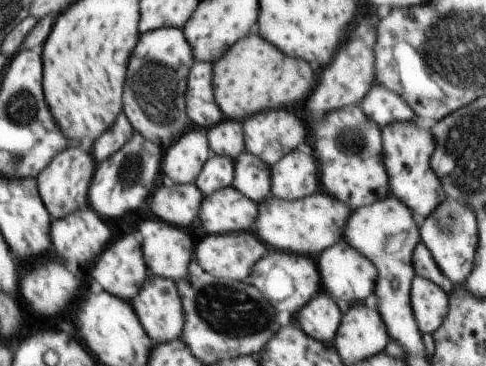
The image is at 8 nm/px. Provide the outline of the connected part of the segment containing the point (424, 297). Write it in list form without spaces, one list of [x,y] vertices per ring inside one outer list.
[[[417,275],[411,285],[410,305],[419,331],[422,334],[435,333],[447,315],[448,294],[439,285]]]

